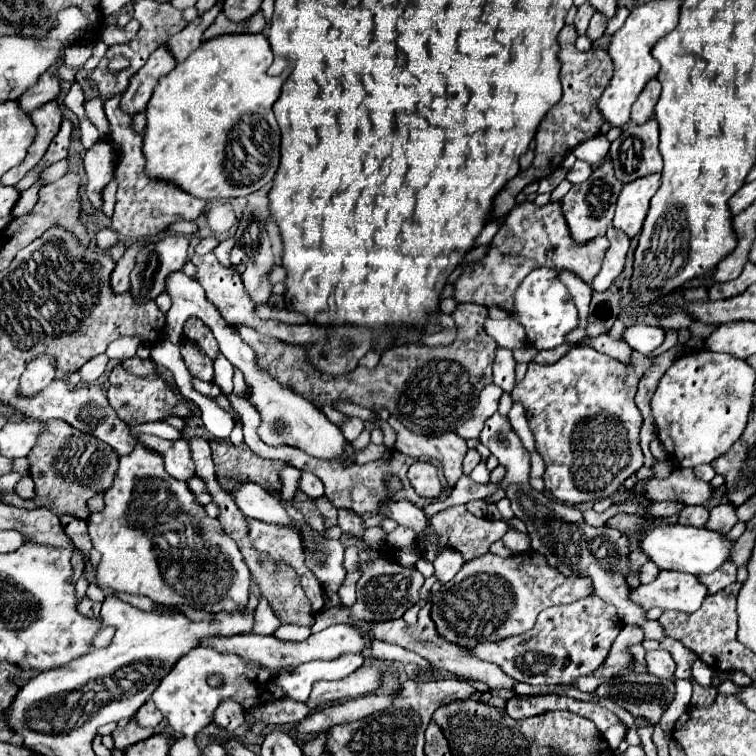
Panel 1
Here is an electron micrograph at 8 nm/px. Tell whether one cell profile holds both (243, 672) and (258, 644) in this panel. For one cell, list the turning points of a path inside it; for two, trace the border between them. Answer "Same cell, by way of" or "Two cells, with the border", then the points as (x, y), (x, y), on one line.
Two cells, with the border (211, 649), (224, 654), (238, 655), (241, 659), (244, 659), (244, 662), (256, 663), (261, 667), (268, 667), (272, 670), (291, 667)

